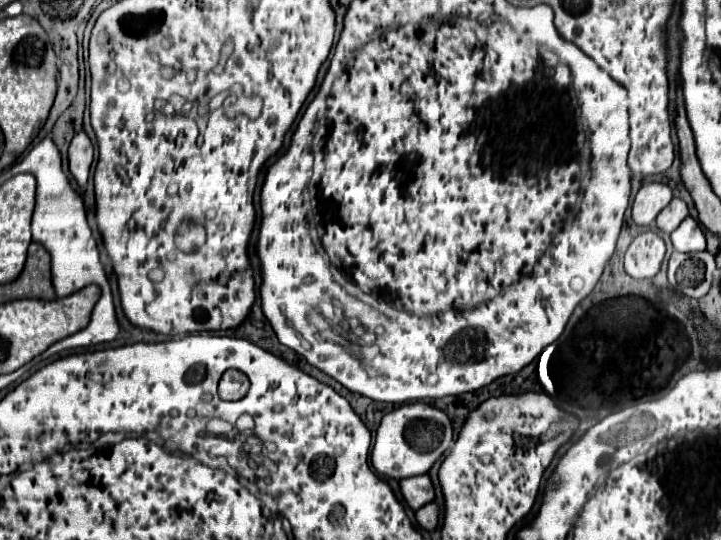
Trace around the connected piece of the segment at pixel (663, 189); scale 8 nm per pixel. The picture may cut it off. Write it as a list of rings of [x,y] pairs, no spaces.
[[[659,181],[643,183],[643,187],[639,189],[639,193],[633,201],[633,221],[635,221],[635,225],[647,227],[651,221],[655,221],[659,211],[669,205],[671,199],[673,199],[673,195],[671,195],[669,185],[659,183]]]

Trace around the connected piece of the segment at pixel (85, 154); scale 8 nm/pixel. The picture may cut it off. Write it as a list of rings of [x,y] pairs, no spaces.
[[[79,131],[69,145],[69,169],[79,187],[87,185],[89,169],[93,163],[93,145],[85,131]]]

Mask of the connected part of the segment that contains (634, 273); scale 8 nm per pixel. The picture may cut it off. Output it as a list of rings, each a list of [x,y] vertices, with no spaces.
[[[645,231],[637,235],[629,249],[625,251],[625,271],[635,279],[655,277],[661,269],[663,257],[665,257],[663,239],[653,231]]]

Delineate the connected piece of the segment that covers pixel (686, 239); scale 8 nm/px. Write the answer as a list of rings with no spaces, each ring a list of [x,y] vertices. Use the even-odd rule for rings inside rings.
[[[687,217],[687,219],[671,233],[671,241],[673,241],[673,247],[675,247],[677,251],[685,251],[685,253],[705,251],[705,233],[703,233],[701,225],[699,225],[693,217]]]

